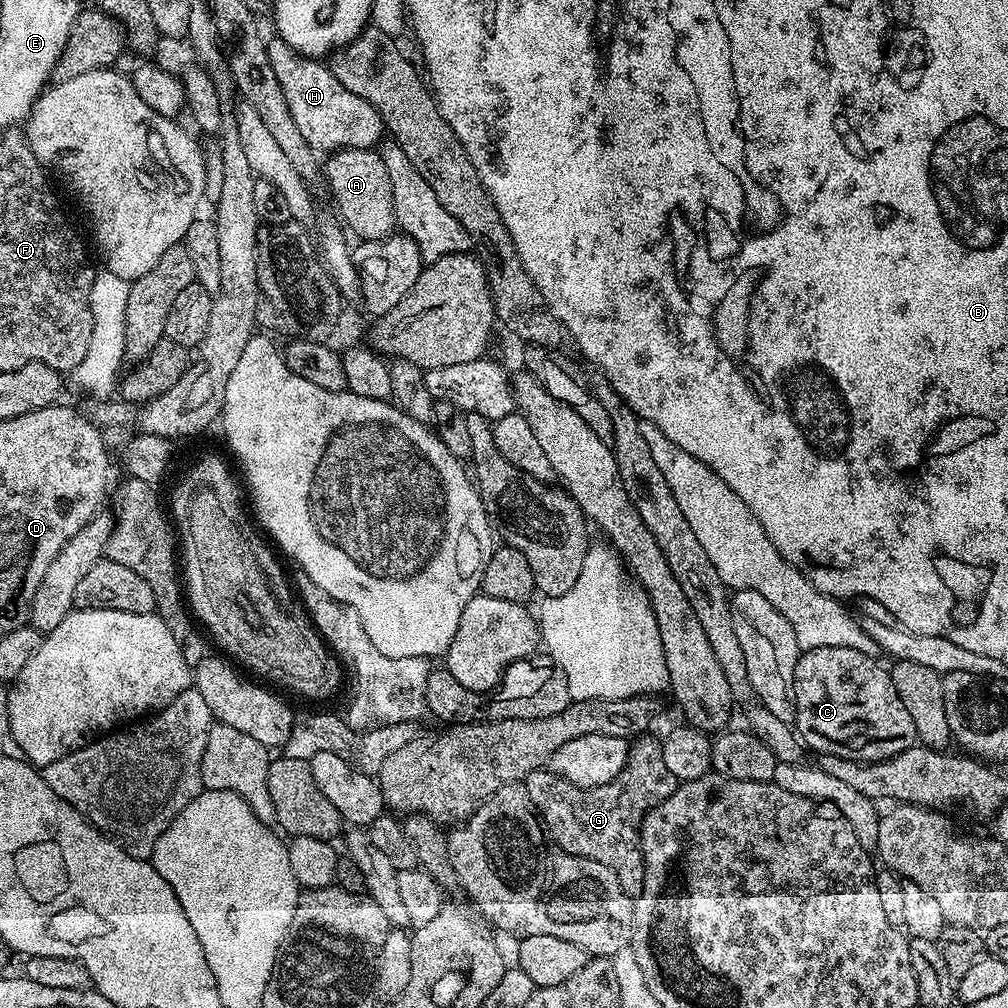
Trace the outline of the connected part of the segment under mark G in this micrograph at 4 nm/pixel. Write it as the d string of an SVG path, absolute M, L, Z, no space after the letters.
M652 734L633 739L626 766L622 766L618 778L606 782L606 786L579 788L547 767L535 768L522 782L553 844L563 852L602 862L602 866L614 870L627 896L635 898L642 894L644 849L640 847L640 825L644 815L654 806L663 804L678 786L662 758L659 739L655 740Z

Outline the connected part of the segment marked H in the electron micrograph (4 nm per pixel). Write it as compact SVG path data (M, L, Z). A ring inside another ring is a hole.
M279 38L267 41L271 69L274 70L286 103L294 116L295 125L302 132L312 149L335 150L338 148L372 148L385 139L386 129L378 110L350 94L338 78L334 78L331 67L316 58L299 56L288 43Z

